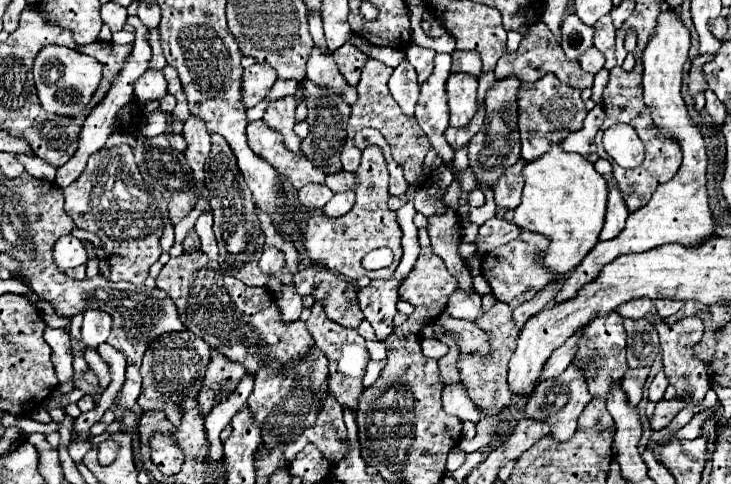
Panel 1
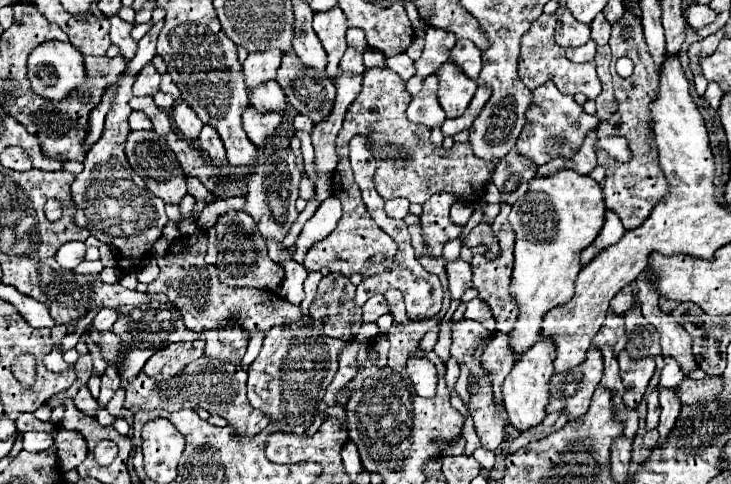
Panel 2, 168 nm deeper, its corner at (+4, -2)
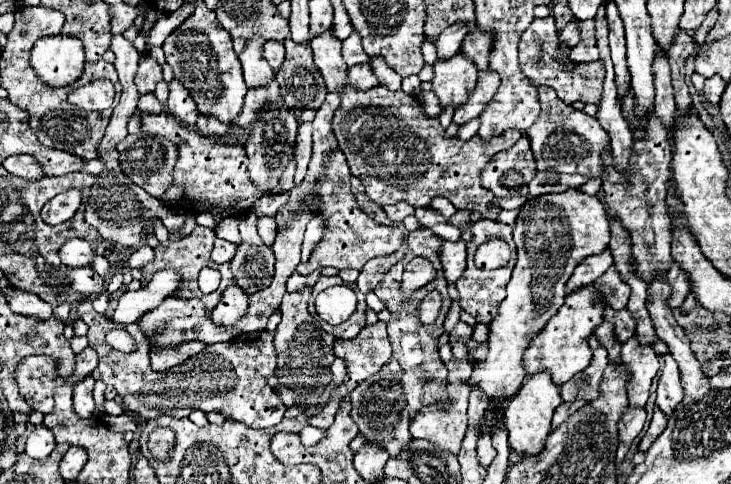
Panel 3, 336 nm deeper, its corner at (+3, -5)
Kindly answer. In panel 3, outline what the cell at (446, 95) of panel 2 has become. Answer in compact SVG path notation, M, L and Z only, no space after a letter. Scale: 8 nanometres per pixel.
M463 53L449 59L437 59L433 65L433 91L441 107L461 107L477 83L477 67Z

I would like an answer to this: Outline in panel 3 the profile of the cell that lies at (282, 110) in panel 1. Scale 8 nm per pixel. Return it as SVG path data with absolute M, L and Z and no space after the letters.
M251 37L245 41L243 53L239 53L239 61L241 61L243 73L245 73L245 83L249 87L267 83L269 79L275 77L275 71L263 59L263 45L265 45L263 37Z

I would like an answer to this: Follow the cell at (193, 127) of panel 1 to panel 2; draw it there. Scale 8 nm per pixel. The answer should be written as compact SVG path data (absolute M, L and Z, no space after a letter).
M184 102L174 104L174 122L176 122L176 128L182 134L182 138L196 144L204 124L200 122L196 112L188 104L184 104Z

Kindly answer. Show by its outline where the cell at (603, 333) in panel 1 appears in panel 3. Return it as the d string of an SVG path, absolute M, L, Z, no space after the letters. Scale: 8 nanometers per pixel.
M607 309L607 313L609 313L609 321L615 323L615 335L621 343L625 343L635 335L635 319L629 309L621 309L621 311Z

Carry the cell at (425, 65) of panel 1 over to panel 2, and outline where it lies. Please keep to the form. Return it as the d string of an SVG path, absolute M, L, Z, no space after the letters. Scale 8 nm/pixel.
M428 28L426 30L426 46L422 56L414 62L416 68L416 76L426 78L430 74L434 74L446 60L448 60L448 52L454 48L456 38L440 28Z

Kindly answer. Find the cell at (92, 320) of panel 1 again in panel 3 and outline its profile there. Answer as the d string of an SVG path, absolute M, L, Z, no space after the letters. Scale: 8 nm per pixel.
M165 269L155 275L137 291L127 291L117 305L117 311L113 315L115 323L127 325L137 323L145 313L157 309L161 301L171 297L181 285L181 273L175 269Z

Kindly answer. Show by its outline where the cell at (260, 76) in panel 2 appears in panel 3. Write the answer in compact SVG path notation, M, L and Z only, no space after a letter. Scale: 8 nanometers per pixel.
M269 39L265 43L265 51L263 51L267 63L277 71L285 59L285 47L283 47L283 41L275 41L275 39Z

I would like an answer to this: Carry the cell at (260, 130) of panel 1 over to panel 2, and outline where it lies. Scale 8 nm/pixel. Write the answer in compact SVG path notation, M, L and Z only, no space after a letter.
M252 106L246 108L244 112L244 130L250 138L252 144L262 146L270 134L274 134L282 124L282 114L270 112L270 114L260 114Z

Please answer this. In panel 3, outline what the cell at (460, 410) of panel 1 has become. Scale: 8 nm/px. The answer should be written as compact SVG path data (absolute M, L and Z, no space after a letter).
M451 301L451 309L449 309L447 317L445 317L445 331L447 331L447 333L451 333L453 327L459 323L459 315L461 315L459 303L457 303L457 301Z

